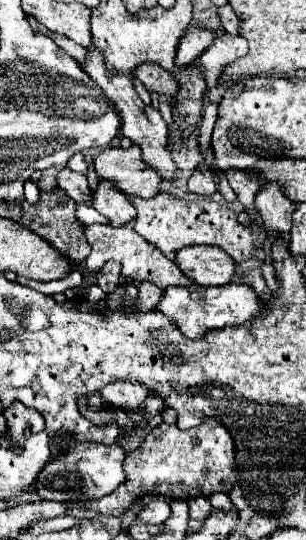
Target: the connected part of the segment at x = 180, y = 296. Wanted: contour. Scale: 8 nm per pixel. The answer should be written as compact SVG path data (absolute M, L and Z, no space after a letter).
M229 283L221 287L191 285L191 287L167 287L161 301L157 303L157 309L167 319L171 319L187 339L203 339L207 331L223 329L227 325L241 325L261 315L263 313L261 301L263 299L255 295L251 287L245 287L239 283Z

